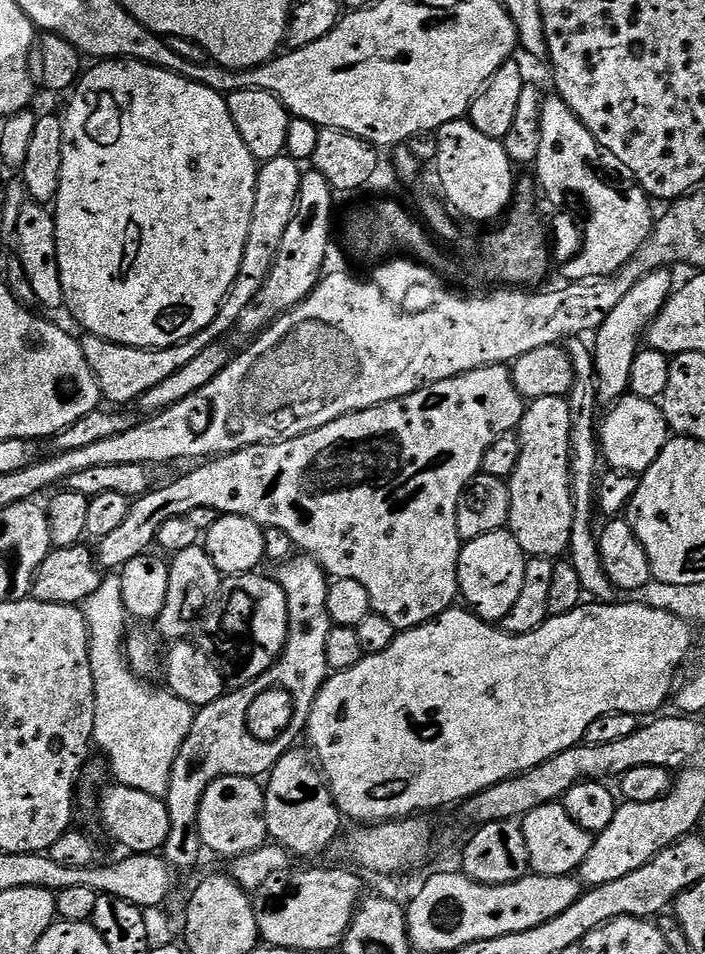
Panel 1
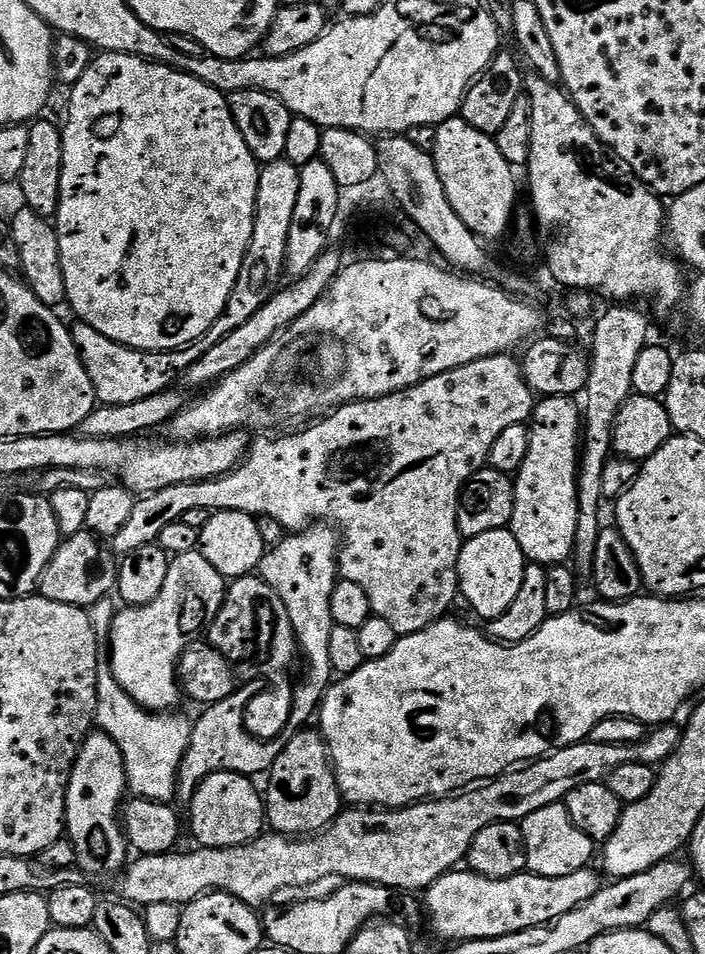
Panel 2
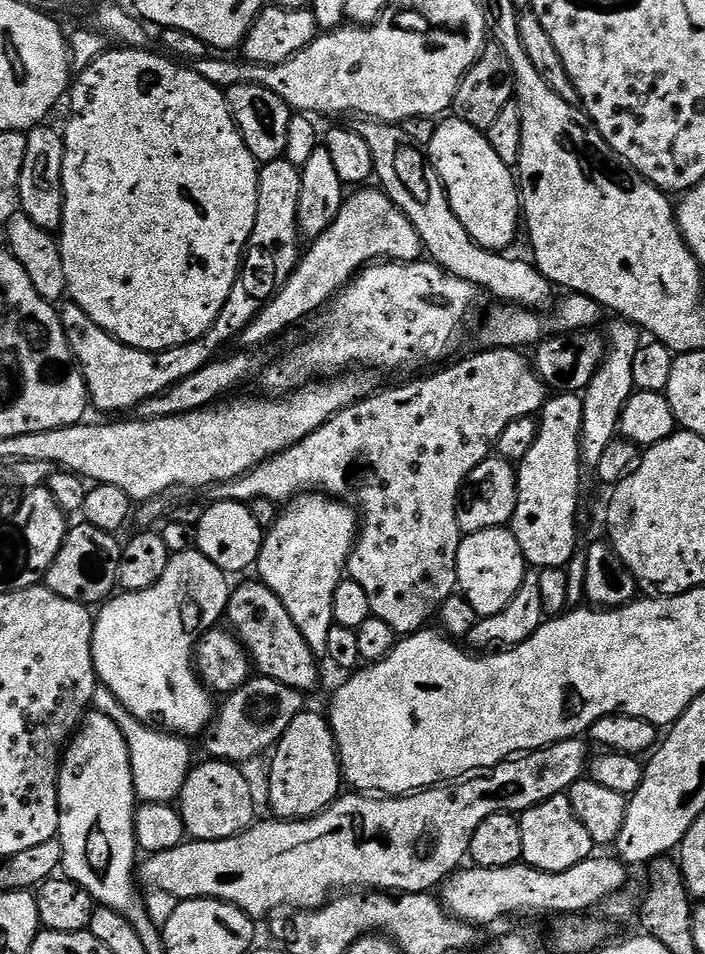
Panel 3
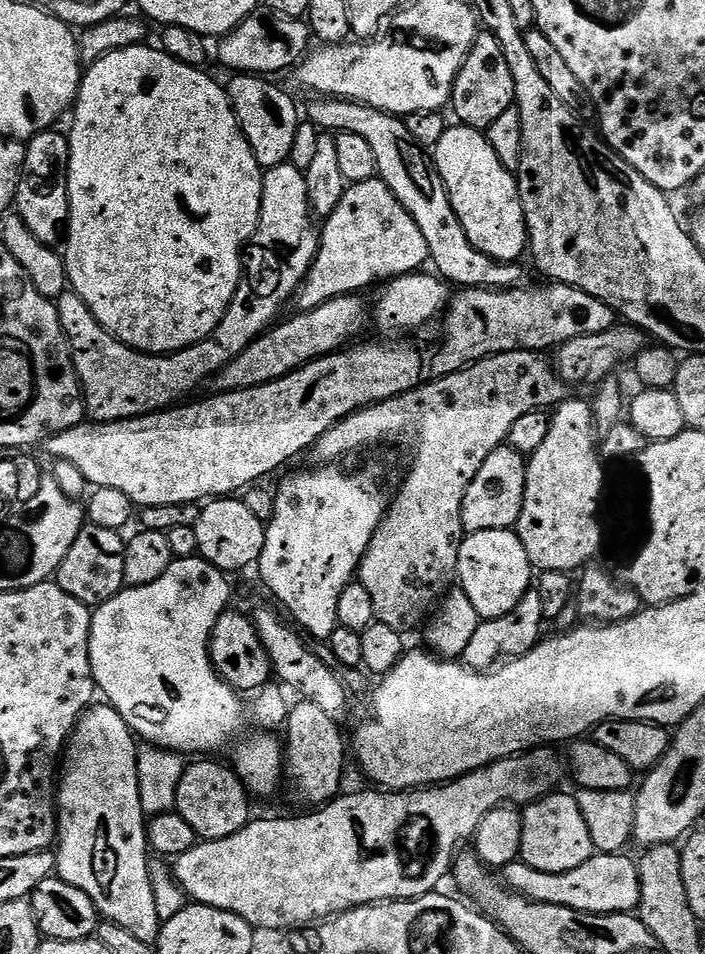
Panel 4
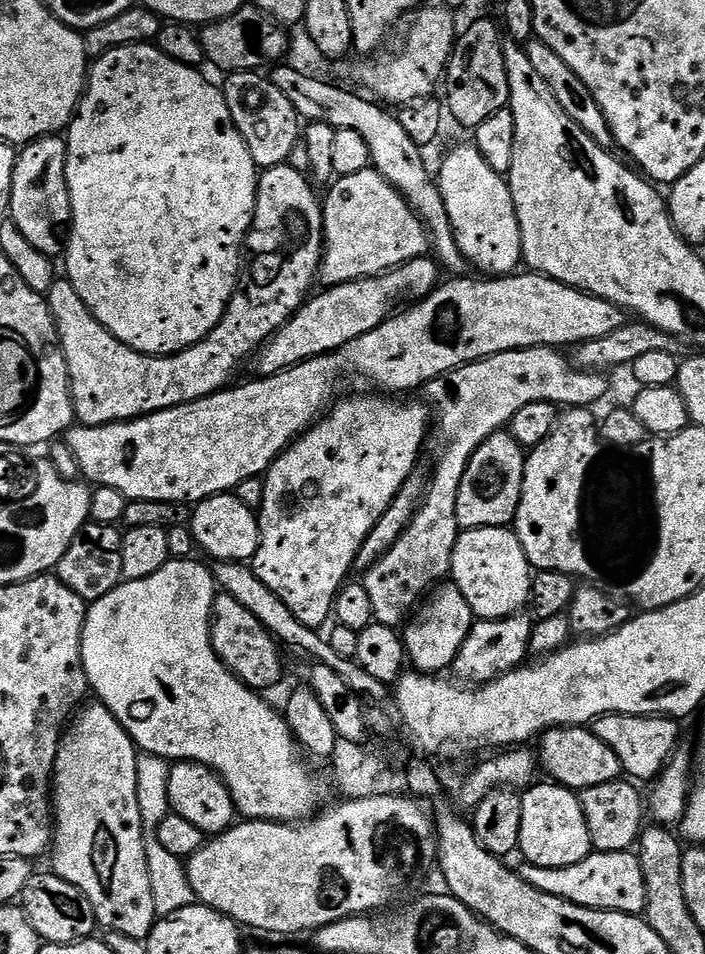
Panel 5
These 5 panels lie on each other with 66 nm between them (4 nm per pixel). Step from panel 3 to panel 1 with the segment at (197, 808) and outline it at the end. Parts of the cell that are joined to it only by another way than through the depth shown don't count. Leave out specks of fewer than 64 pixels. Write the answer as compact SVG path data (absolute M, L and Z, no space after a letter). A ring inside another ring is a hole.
M223 776L202 794L196 828L200 831L200 842L205 849L220 856L235 858L245 856L265 847L269 839L264 821L264 788L259 779L250 776Z

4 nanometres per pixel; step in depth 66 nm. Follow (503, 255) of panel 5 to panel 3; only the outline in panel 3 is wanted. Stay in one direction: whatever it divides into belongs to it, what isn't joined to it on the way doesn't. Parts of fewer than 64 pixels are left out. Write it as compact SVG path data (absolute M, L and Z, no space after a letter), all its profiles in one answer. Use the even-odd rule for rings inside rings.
M444 118L434 130L434 138L426 149L432 171L438 174L448 195L448 204L458 222L466 226L466 234L490 252L504 252L516 240L516 224L521 223L520 190L513 169L490 146L481 129L455 118Z

